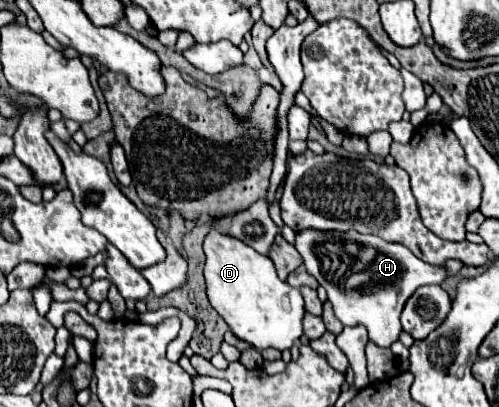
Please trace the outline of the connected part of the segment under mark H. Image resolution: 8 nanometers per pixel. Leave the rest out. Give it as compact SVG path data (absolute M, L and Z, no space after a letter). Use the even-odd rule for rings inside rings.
M314 231L296 233L296 251L304 259L304 267L326 289L336 317L344 325L364 325L370 341L380 347L390 347L400 335L400 311L408 297L422 285L440 285L448 279L444 265L432 267L418 259L408 247L388 243L374 235L360 235L358 231Z

